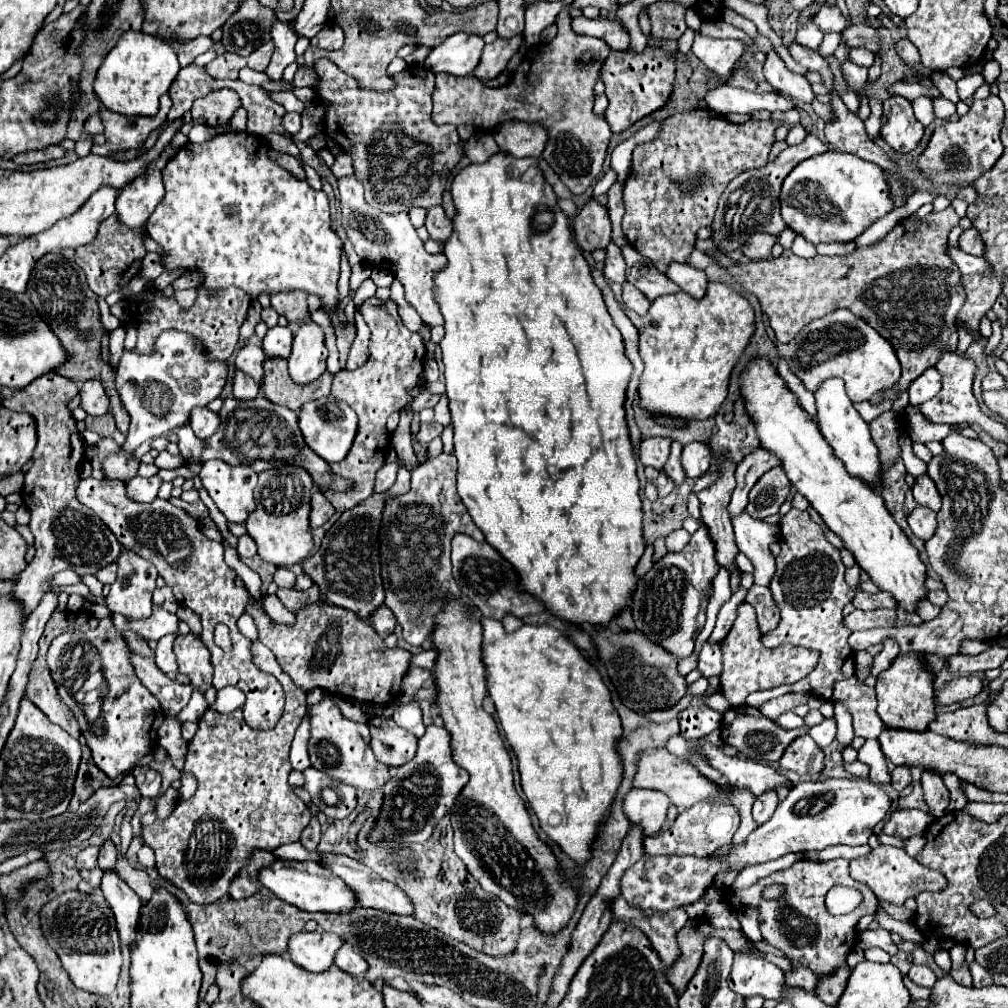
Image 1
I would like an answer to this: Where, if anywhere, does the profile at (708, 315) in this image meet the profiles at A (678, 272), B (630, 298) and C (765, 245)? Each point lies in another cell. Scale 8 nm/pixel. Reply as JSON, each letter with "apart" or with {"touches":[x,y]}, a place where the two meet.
{"A":{"touches":[696,297]},"B":{"touches":[638,313]},"C":"apart"}

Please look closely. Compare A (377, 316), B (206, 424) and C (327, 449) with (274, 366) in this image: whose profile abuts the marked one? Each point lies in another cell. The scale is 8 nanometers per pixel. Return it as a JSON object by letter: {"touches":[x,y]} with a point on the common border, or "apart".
{"A":{"touches":[331,386]},"B":"apart","C":{"touches":[309,401]}}

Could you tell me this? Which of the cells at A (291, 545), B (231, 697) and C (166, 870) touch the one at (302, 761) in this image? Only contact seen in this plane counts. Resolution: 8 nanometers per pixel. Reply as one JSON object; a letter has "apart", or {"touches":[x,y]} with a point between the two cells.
{"A":"apart","B":"apart","C":{"touches":[292,740]}}

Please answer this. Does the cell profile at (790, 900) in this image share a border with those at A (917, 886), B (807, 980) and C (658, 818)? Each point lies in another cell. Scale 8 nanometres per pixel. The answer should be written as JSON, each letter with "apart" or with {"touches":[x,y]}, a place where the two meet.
{"A":{"touches":[861,881]},"B":{"touches":[806,967]},"C":"apart"}

